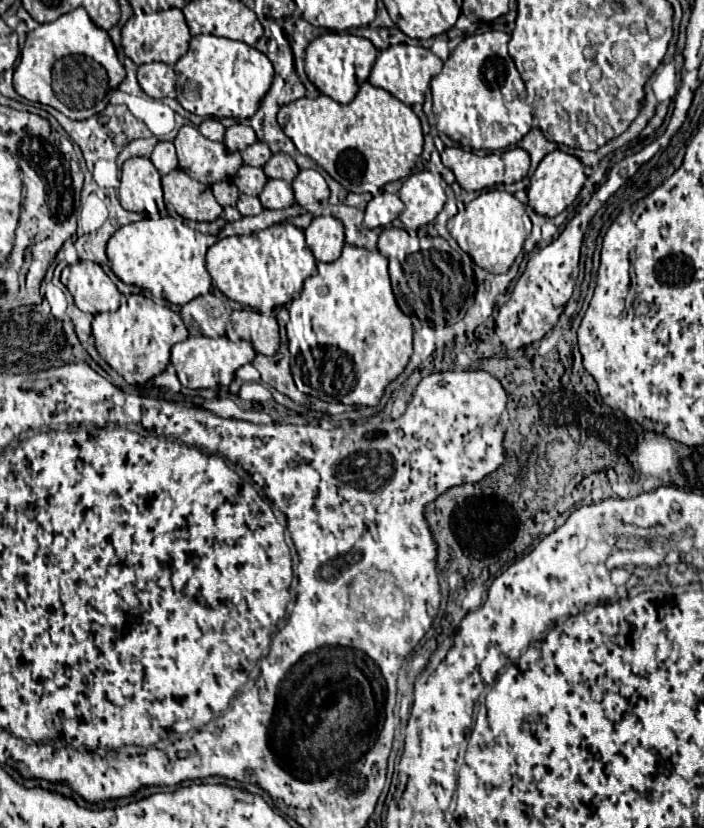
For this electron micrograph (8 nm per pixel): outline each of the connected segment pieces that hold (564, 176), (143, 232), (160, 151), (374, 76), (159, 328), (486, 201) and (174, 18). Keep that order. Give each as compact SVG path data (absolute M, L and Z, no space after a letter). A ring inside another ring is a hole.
M554 150L542 158L534 176L530 178L530 186L528 186L528 200L530 202L528 204L542 216L548 216L548 218L558 216L574 202L574 198L582 190L584 182L586 182L584 164L572 154L566 154L562 150Z
M162 190L162 204L160 204L160 216L150 218L146 216L140 222L126 224L114 232L114 236L108 240L108 260L110 270L124 282L134 284L142 290L148 290L154 298L164 298L172 304L188 304L196 296L202 296L210 292L212 278L206 270L206 252L210 246L214 246L218 240L238 234L252 234L258 230L264 230L272 224L284 222L290 216L298 216L306 212L302 206L294 204L286 210L262 210L258 216L244 216L238 222L228 222L218 234L202 234L198 230L192 230L182 220L170 218L167 212Z
M158 142L156 148L152 150L152 156L150 156L152 164L156 166L156 170L160 174L168 174L172 170L178 168L178 158L176 158L176 148L172 142Z
M398 44L398 46L390 46L390 48L386 48L386 50L382 50L378 54L368 82L372 86L376 86L376 88L384 88L386 92L396 96L406 106L414 106L414 104L424 102L424 94L426 94L426 90L430 86L430 80L440 70L442 70L442 60L436 54L432 54L430 50L426 50L422 46Z
M124 296L116 312L96 314L92 320L92 334L96 338L98 354L128 382L144 384L162 374L170 362L170 348L188 338L188 330L174 310L154 304L150 298Z
M491 189L482 192L476 200L466 204L464 210L464 224L458 228L454 226L452 230L452 220L450 220L450 234L458 242L458 246L472 256L472 260L492 272L492 274L504 274L520 254L524 240L528 238L532 231L532 223L529 219L527 206L522 204L514 194L508 194L504 190Z
M170 8L170 10L158 10L152 14L138 14L132 16L124 28L122 28L122 46L128 58L132 58L138 66L146 62L164 62L164 64L176 64L178 58L182 58L188 52L190 32L184 20L182 10Z

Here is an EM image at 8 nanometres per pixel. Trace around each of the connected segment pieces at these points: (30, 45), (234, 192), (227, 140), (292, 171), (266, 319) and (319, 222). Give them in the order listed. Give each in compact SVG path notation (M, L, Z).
M76 8L54 22L28 32L20 64L14 70L14 90L32 102L48 104L72 120L100 114L126 72L106 30L98 28L84 8Z
M218 182L218 184L212 184L210 186L212 192L214 192L214 198L218 200L218 204L222 206L236 206L236 200L238 200L238 188L234 188L232 182Z
M234 124L234 126L230 126L226 130L226 136L224 136L224 144L232 152L242 152L246 146L250 146L254 142L256 142L256 134L246 124Z
M284 152L272 154L272 158L262 166L262 170L268 178L280 178L280 180L286 180L286 182L292 182L294 176L300 172L296 162Z
M254 310L232 312L232 328L228 337L252 342L254 350L264 356L274 356L280 346L279 325L275 316L264 316Z
M334 216L314 218L312 224L304 230L306 244L314 252L318 262L334 262L342 254L344 246L344 228L342 222Z

